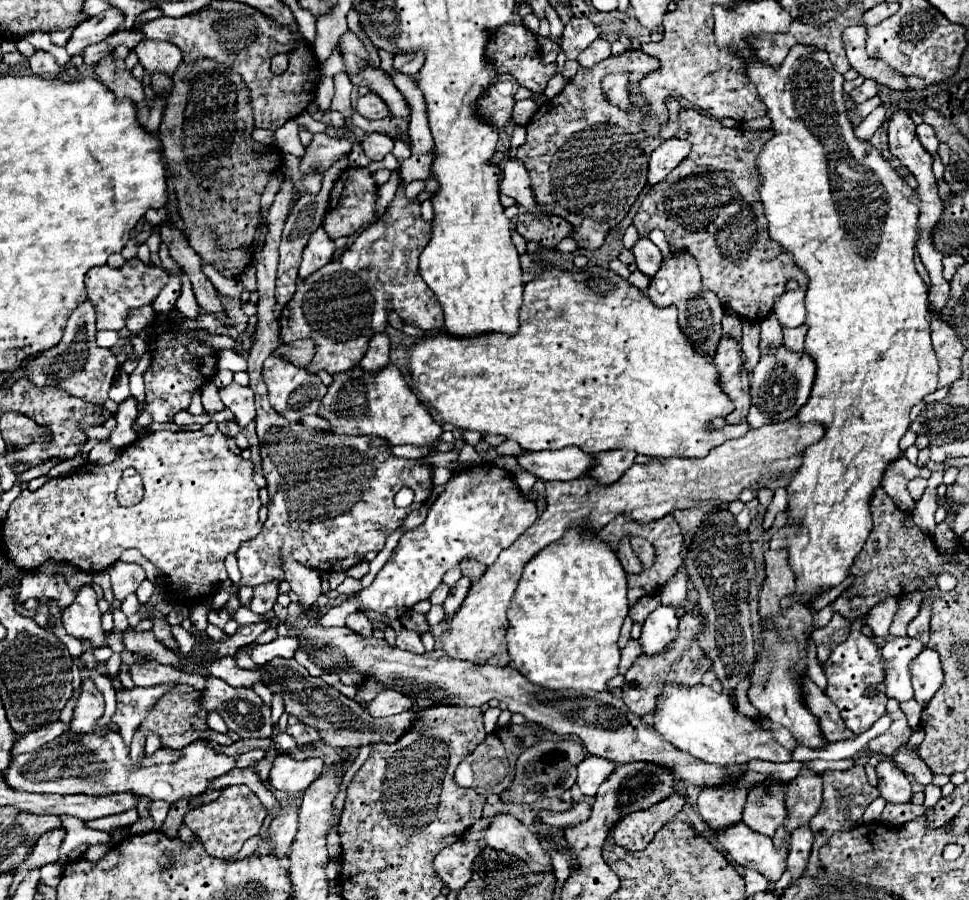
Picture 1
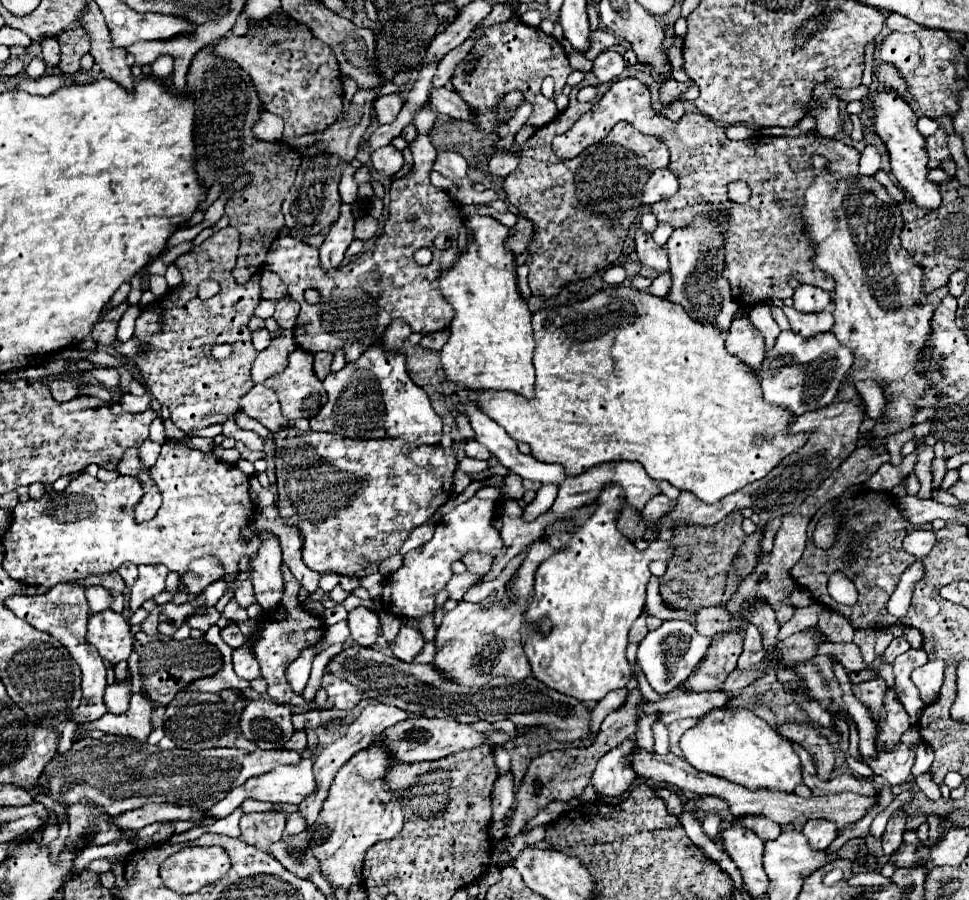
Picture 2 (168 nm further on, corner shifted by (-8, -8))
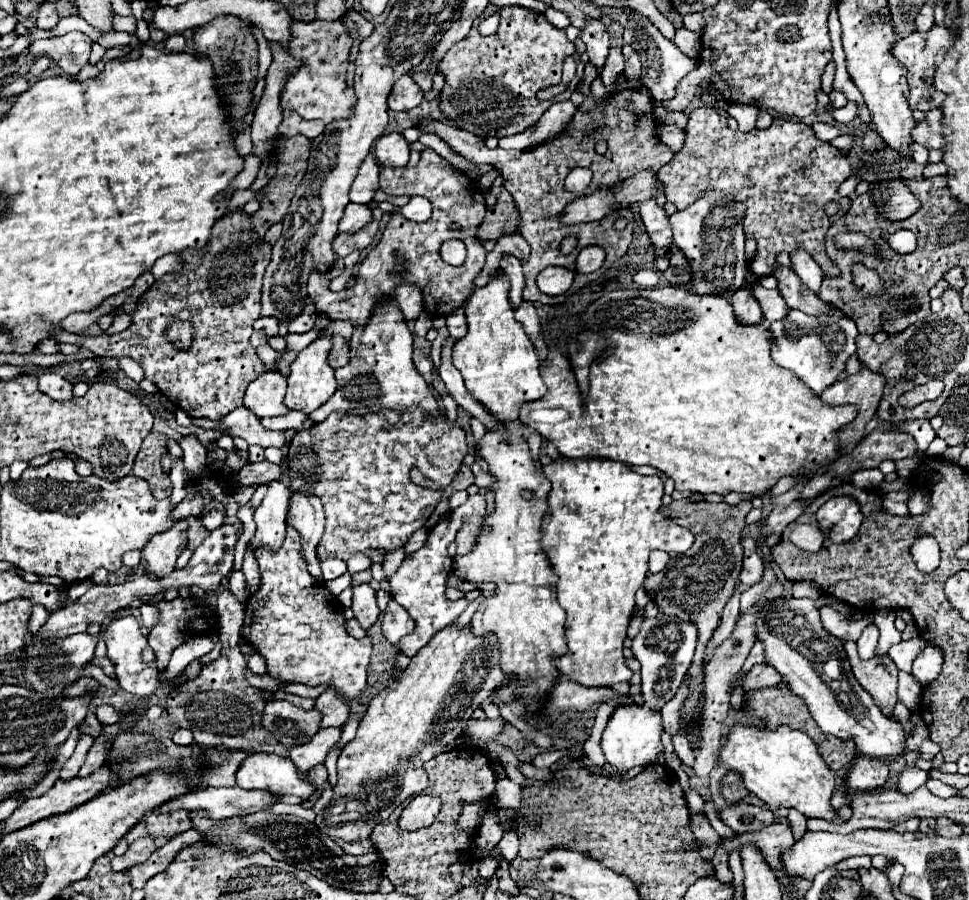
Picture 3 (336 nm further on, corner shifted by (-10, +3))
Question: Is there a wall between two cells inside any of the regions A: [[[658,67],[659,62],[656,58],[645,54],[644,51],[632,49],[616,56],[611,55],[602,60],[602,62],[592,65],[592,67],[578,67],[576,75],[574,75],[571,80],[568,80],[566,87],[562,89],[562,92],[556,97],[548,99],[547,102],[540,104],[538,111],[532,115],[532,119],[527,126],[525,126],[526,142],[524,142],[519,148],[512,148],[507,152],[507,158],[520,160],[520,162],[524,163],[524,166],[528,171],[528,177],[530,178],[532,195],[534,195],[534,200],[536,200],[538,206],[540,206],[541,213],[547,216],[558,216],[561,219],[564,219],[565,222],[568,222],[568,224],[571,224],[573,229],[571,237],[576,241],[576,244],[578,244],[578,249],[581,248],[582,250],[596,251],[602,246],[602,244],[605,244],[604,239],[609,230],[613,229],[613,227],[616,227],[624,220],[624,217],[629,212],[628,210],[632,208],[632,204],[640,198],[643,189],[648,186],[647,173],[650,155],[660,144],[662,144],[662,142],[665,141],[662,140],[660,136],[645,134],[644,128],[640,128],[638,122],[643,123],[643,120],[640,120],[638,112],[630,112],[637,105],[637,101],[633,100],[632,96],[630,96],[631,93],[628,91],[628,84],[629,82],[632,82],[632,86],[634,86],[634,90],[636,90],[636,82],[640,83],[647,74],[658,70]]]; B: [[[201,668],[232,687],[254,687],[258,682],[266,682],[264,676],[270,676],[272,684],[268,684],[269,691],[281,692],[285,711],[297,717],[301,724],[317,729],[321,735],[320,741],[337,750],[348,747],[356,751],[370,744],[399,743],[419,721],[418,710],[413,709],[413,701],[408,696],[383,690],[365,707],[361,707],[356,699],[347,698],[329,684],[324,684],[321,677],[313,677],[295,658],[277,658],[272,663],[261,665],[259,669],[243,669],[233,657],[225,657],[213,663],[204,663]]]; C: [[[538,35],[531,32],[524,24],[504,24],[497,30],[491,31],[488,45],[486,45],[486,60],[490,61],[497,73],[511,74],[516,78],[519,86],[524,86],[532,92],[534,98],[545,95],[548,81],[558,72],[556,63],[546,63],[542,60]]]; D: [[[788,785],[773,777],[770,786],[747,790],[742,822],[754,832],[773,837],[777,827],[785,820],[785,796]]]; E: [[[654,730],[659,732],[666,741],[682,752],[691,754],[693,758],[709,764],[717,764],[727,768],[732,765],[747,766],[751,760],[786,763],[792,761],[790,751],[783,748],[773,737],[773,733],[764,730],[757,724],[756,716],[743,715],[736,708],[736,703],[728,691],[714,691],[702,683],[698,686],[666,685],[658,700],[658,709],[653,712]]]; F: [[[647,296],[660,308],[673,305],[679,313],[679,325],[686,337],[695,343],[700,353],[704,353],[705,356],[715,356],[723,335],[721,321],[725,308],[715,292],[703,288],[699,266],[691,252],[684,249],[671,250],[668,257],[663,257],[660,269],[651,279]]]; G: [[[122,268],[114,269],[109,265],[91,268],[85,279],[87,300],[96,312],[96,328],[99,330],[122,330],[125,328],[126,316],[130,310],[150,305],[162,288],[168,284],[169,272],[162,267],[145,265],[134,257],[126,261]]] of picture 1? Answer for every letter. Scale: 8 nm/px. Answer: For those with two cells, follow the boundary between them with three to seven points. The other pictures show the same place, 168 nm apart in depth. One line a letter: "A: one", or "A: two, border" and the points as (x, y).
A: two, border (630, 81), (626, 71), (608, 73), (600, 81), (603, 97), (622, 110), (629, 112)
B: two, border (365, 707), (373, 717), (389, 716), (405, 709), (412, 709)
C: one
D: one
E: one
F: one
G: one

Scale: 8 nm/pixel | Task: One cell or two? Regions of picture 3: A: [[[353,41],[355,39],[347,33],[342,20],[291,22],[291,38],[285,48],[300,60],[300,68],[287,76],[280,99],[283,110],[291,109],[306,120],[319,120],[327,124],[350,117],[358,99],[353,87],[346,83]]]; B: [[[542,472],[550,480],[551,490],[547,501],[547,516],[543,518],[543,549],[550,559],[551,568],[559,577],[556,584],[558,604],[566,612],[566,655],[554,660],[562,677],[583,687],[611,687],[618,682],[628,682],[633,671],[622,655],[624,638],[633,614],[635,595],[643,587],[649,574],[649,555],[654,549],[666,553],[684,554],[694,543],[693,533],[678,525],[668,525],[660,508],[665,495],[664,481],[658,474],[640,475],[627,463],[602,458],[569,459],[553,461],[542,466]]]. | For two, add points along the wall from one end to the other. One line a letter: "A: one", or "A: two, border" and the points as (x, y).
A: one
B: one

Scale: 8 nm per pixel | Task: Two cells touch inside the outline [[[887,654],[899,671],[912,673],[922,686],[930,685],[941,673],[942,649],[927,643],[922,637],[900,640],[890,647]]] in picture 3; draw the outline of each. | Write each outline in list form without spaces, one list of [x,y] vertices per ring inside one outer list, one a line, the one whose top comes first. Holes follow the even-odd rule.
[[[919,636],[908,639],[908,641],[900,640],[899,643],[890,647],[887,654],[894,661],[899,671],[911,673],[914,659],[918,658],[918,655],[924,650],[926,644],[927,642]]]
[[[927,643],[918,658],[914,659],[911,673],[922,686],[930,685],[940,675],[942,665],[942,649]]]

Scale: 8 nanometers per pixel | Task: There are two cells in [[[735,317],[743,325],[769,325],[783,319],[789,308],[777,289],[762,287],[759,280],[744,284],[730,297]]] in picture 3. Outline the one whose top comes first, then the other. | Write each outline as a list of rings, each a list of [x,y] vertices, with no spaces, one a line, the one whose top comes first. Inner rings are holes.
[[[759,280],[748,283],[748,288],[753,293],[753,297],[758,300],[760,308],[762,308],[765,325],[783,319],[786,313],[788,313],[788,305],[786,305],[786,301],[784,301],[784,298],[782,298],[777,289],[765,289]]]
[[[744,284],[741,289],[733,293],[730,297],[730,304],[734,308],[735,317],[743,325],[757,325],[764,323],[763,311],[758,304],[758,300],[753,297],[748,284]]]

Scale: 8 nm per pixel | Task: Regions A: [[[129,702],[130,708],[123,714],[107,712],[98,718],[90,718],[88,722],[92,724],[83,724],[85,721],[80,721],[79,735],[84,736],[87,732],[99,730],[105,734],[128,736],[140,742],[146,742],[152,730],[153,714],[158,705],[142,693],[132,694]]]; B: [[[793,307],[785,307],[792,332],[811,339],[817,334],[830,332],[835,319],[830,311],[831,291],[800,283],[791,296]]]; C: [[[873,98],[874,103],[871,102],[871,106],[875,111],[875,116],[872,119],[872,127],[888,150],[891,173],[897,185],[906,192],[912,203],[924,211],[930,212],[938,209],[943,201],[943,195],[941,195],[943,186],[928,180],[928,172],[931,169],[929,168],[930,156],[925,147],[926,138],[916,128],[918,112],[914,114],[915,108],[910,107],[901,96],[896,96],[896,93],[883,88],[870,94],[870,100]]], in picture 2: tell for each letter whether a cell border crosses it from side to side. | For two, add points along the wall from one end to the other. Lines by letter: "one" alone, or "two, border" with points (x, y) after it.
A: one
B: two, border (793, 307), (798, 311), (804, 312), (829, 310)
C: one

